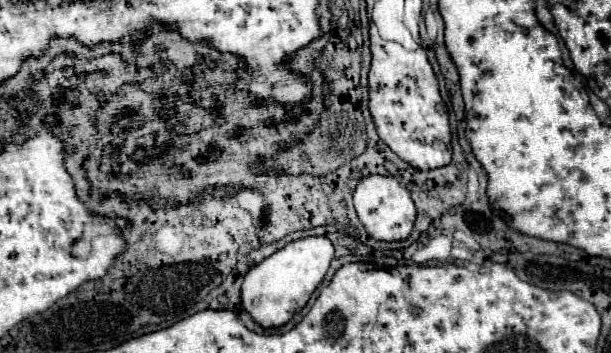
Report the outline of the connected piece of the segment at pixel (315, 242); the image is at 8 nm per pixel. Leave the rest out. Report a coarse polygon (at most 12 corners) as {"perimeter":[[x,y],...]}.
{"perimeter":[[326,235],[288,243],[246,273],[242,307],[280,327],[324,279]]}

